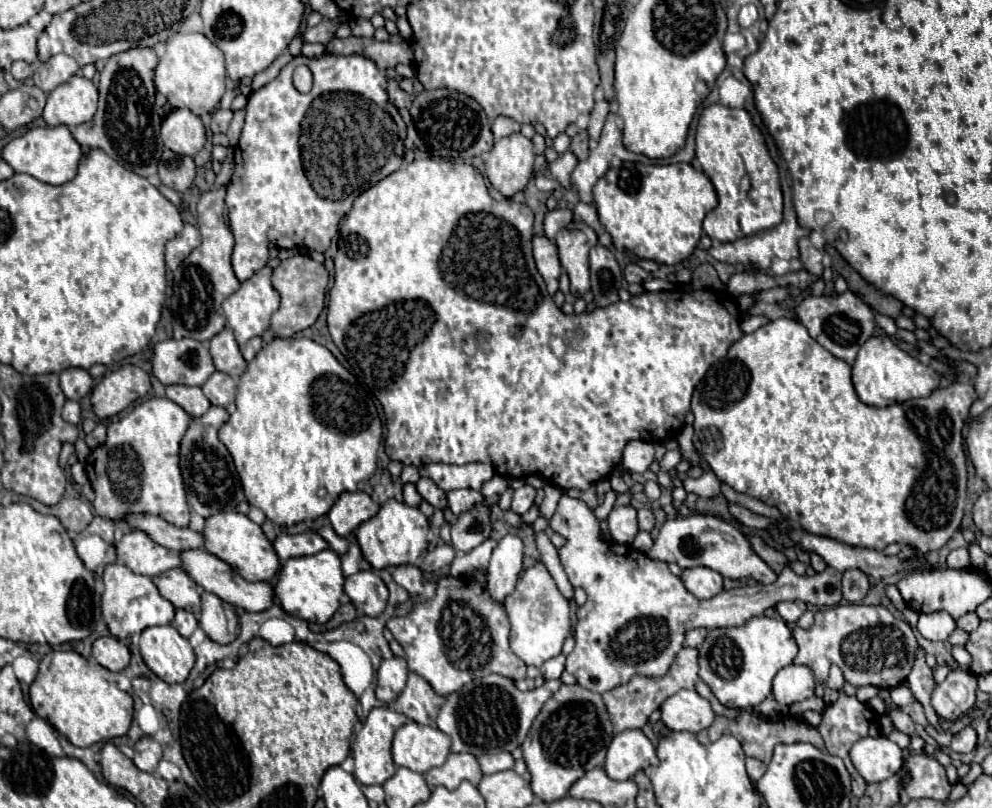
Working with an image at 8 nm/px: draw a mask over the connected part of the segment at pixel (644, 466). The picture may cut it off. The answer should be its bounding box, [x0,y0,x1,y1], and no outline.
[621,441,655,473]

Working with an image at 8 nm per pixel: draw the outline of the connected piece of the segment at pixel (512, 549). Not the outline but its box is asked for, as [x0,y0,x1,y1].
[487,535,523,603]

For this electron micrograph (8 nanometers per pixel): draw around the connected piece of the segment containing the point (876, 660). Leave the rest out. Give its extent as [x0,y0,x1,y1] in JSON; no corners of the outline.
[793,605,919,689]

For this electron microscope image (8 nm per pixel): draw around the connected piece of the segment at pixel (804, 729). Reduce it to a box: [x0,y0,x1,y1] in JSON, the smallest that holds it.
[697,711,825,763]

